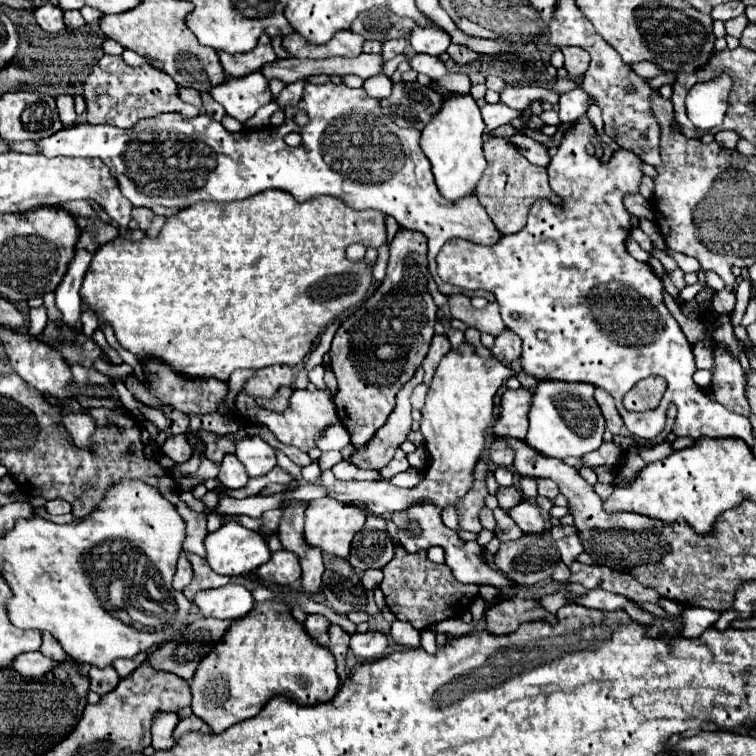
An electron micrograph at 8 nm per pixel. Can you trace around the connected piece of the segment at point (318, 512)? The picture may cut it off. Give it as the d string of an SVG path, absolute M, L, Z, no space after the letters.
M321 497L321 499L313 499L307 505L305 511L305 541L311 547L317 547L325 553L329 553L331 557L349 557L349 547L351 547L351 539L353 535L365 525L365 511L357 505L349 505L349 503L339 503L335 499L329 497Z

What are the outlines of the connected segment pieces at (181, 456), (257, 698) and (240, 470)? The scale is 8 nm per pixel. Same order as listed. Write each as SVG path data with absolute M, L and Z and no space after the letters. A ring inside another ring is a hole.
M175 435L175 437L169 437L163 445L163 451L165 455L169 455L175 463L183 463L187 461L191 455L193 455L193 447L187 439L187 435Z
M269 599L255 603L249 615L233 621L217 647L213 647L209 655L201 659L191 681L191 709L215 733L221 733L221 729L227 729L229 725L255 717L269 697L277 693L283 693L301 705L313 705L331 701L337 691L339 675L335 673L333 653L315 639L309 639L303 623L295 621L287 603ZM219 689L227 689L221 703Z
M225 455L217 479L219 479L221 485L225 485L225 487L239 489L239 487L245 487L245 485L247 485L247 479L249 479L249 477L247 477L245 467L239 463L239 459L237 459L235 455Z

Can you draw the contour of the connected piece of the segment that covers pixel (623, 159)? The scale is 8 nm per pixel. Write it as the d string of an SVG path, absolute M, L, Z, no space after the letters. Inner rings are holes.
M581 117L573 125L573 129L567 131L557 155L547 167L551 189L561 199L561 205L555 205L547 199L539 199L531 207L527 227L515 235L501 237L493 247L483 247L463 239L447 241L437 255L439 277L445 283L467 291L487 289L495 293L505 325L523 339L521 371L539 381L591 383L609 391L631 435L653 441L665 427L665 411L669 403L675 403L677 417L673 433L677 437L739 437L747 445L753 445L753 429L749 419L731 413L723 405L715 403L693 381L693 373L697 371L693 347L663 303L665 285L661 277L653 273L649 263L641 263L625 251L625 239L629 237L631 223L629 213L623 205L623 195L639 193L639 183L643 175L639 169L641 159L637 159L637 155L633 155L631 151L619 149L607 163L601 163L595 155L589 155L585 151L585 145L589 145L593 139L597 139L595 127L587 117ZM539 329L547 333L545 343L539 341L535 335ZM649 375L661 375L667 379L667 388L659 407L647 413L627 411L621 403L623 395L637 381Z

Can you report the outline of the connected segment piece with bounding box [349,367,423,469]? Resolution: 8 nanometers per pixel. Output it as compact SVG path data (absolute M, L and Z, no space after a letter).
M421 367L415 371L413 379L405 383L405 387L401 387L401 391L397 393L397 405L389 415L387 423L373 435L373 439L363 449L349 457L353 465L357 465L359 469L383 469L393 459L397 447L407 439L407 433L411 431L409 395L419 383L423 383Z

